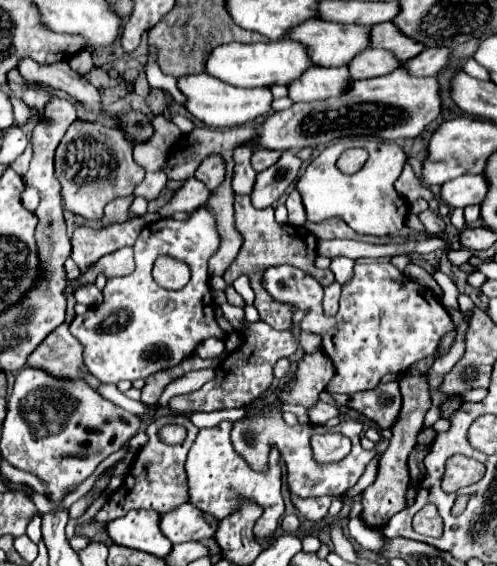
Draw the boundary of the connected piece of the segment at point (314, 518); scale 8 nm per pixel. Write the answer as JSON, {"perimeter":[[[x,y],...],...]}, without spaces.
{"perimeter":[[[291,494],[293,506],[299,510],[299,514],[303,514],[303,516],[305,516],[307,520],[311,520],[311,522],[321,522],[323,518],[327,518],[331,500],[333,500],[331,496],[321,496],[321,498],[299,498],[299,496]]]}

